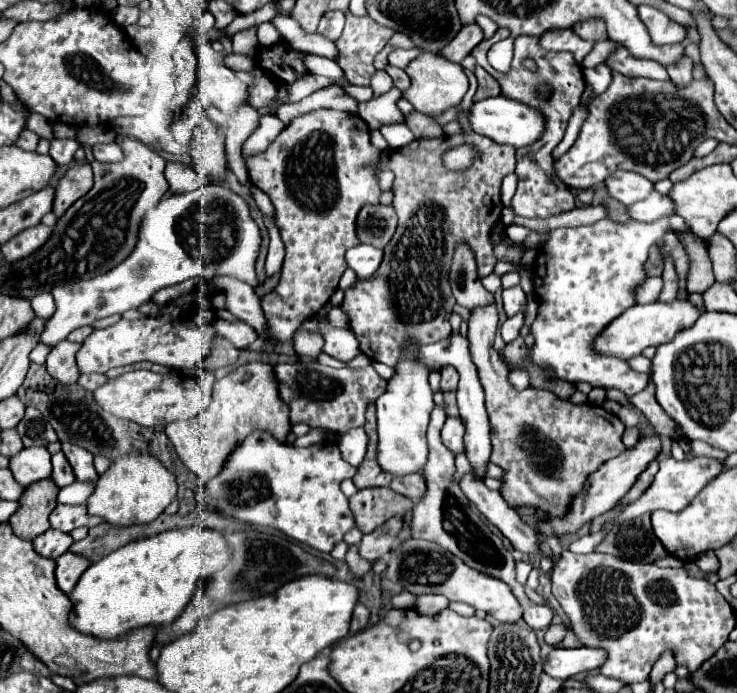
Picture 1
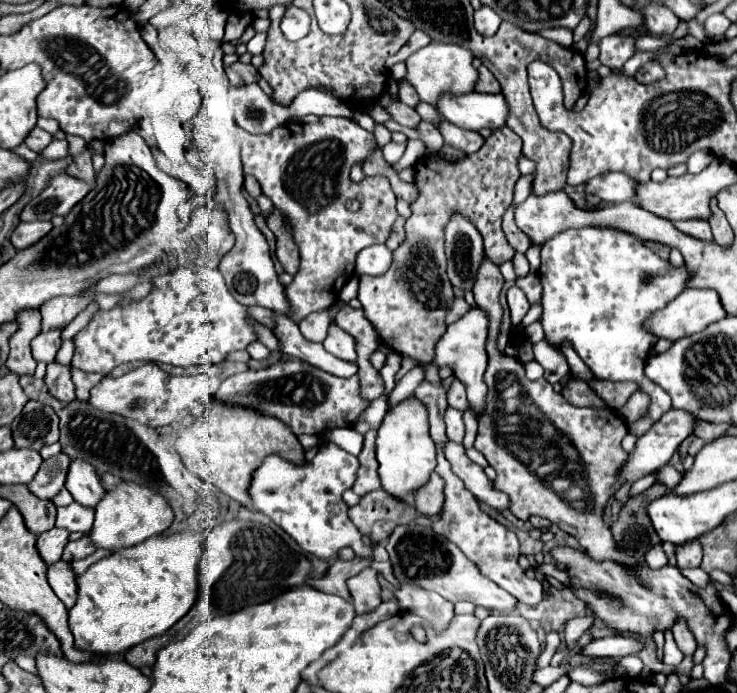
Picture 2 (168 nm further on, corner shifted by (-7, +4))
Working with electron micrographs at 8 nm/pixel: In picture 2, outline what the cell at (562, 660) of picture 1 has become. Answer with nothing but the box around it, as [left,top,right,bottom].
[579,636,643,660]

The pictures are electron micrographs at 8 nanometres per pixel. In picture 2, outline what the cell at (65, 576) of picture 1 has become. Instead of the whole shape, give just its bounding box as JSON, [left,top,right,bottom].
[47,560,77,608]

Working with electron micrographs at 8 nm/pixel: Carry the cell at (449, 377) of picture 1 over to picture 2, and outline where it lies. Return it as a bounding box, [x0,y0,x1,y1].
[447,378,469,410]

